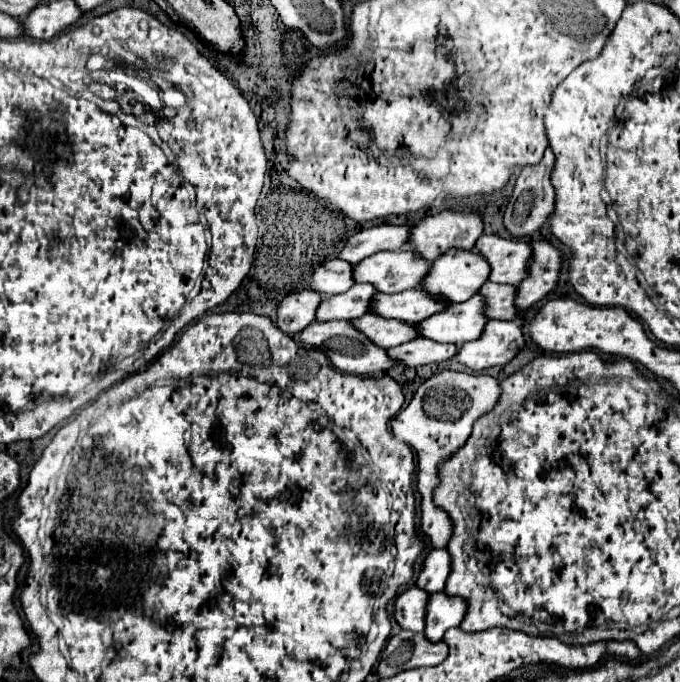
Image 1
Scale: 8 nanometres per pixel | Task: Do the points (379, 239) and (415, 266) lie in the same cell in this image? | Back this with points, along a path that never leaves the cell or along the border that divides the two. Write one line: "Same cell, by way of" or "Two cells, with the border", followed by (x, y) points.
Two cells, with the border (355, 265), (363, 261), (363, 259), (366, 259), (367, 257), (374, 255), (375, 253), (400, 251), (401, 249), (408, 248), (410, 246)

